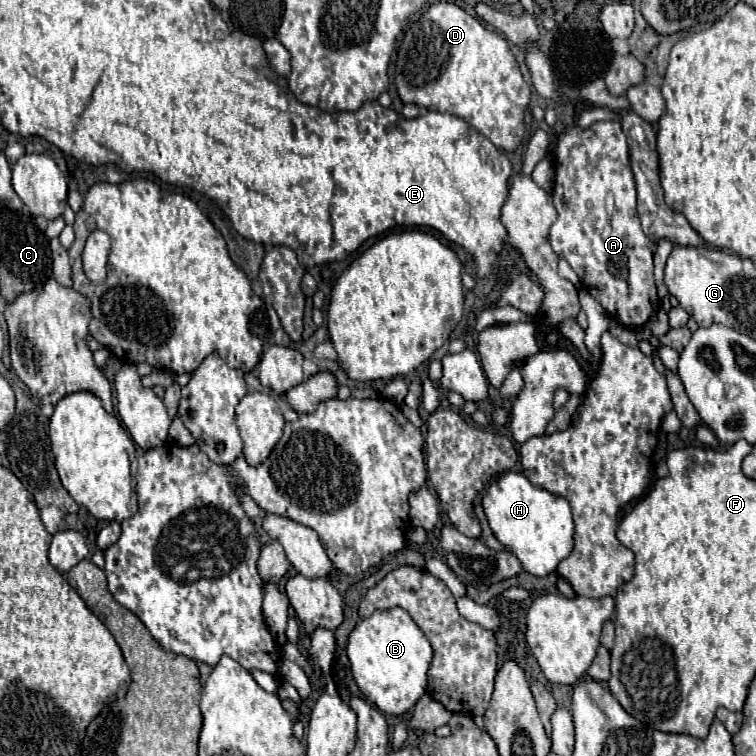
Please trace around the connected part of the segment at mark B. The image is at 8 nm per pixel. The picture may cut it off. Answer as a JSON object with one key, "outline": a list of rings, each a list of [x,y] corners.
{"outline":[[[404,609],[374,611],[368,619],[362,619],[348,637],[346,653],[358,689],[382,713],[404,715],[426,693],[426,671],[432,661],[432,647]]]}

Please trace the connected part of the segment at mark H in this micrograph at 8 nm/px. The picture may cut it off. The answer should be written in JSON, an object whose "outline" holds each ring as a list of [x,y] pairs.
{"outline":[[[508,471],[494,481],[482,497],[482,507],[496,539],[508,547],[522,563],[522,569],[534,577],[552,573],[556,565],[572,551],[574,521],[568,501],[544,489],[536,489],[522,473]]]}

